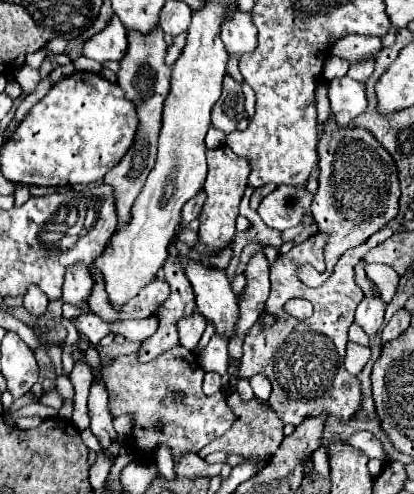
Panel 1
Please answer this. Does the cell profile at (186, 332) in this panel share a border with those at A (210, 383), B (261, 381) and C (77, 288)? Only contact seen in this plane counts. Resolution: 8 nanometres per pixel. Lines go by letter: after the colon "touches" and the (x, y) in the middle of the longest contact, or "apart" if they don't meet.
A: apart
B: apart
C: apart

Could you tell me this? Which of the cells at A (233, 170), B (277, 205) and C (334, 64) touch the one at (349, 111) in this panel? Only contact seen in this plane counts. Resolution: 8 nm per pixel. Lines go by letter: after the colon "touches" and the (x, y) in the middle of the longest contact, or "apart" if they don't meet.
A: apart
B: apart
C: touches (338, 78)

